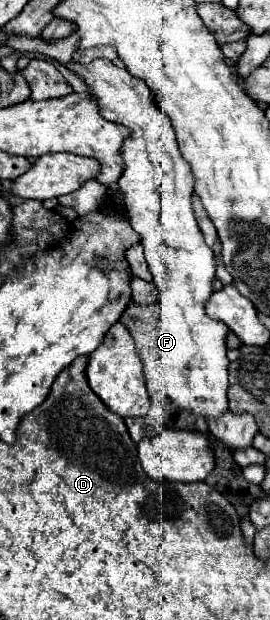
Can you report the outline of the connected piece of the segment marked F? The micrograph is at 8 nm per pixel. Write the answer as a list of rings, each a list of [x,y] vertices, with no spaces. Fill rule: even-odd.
[[[96,60],[90,62],[88,66],[70,62],[68,68],[80,74],[84,82],[90,86],[90,94],[98,98],[98,106],[104,118],[132,128],[130,138],[122,146],[124,170],[118,180],[118,186],[124,194],[130,226],[142,236],[144,256],[152,272],[152,282],[160,290],[160,302],[151,305],[131,303],[122,314],[120,322],[130,330],[136,348],[140,352],[140,358],[144,362],[146,387],[151,401],[148,416],[163,426],[171,425],[174,419],[171,417],[170,400],[172,400],[188,414],[204,416],[204,418],[220,418],[222,414],[228,412],[228,364],[230,364],[230,360],[226,358],[228,326],[220,320],[212,320],[206,316],[206,302],[214,292],[212,282],[216,278],[216,262],[214,262],[214,252],[204,244],[204,236],[194,218],[194,210],[192,210],[194,176],[190,164],[182,158],[178,150],[174,128],[168,116],[156,106],[150,88],[140,78],[132,76],[126,68],[114,66],[108,60]],[[161,384],[166,388],[168,395],[161,394]]]

